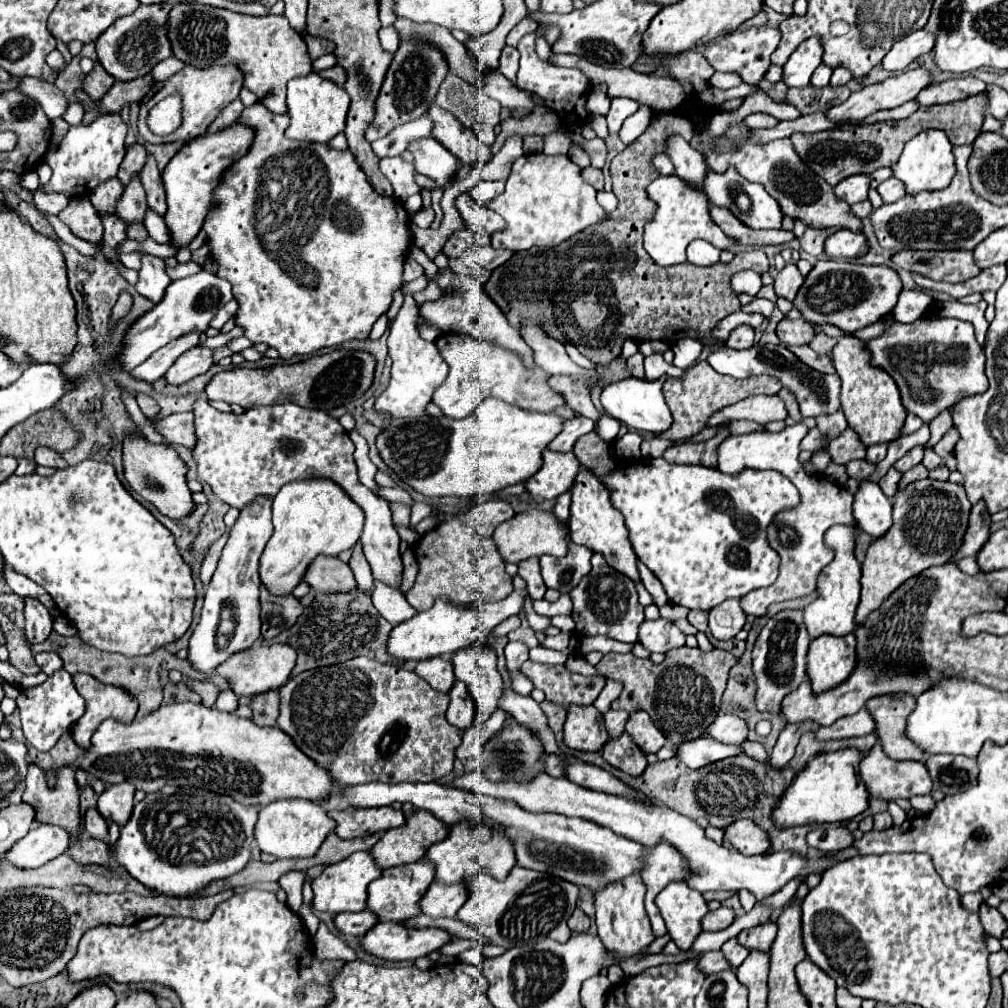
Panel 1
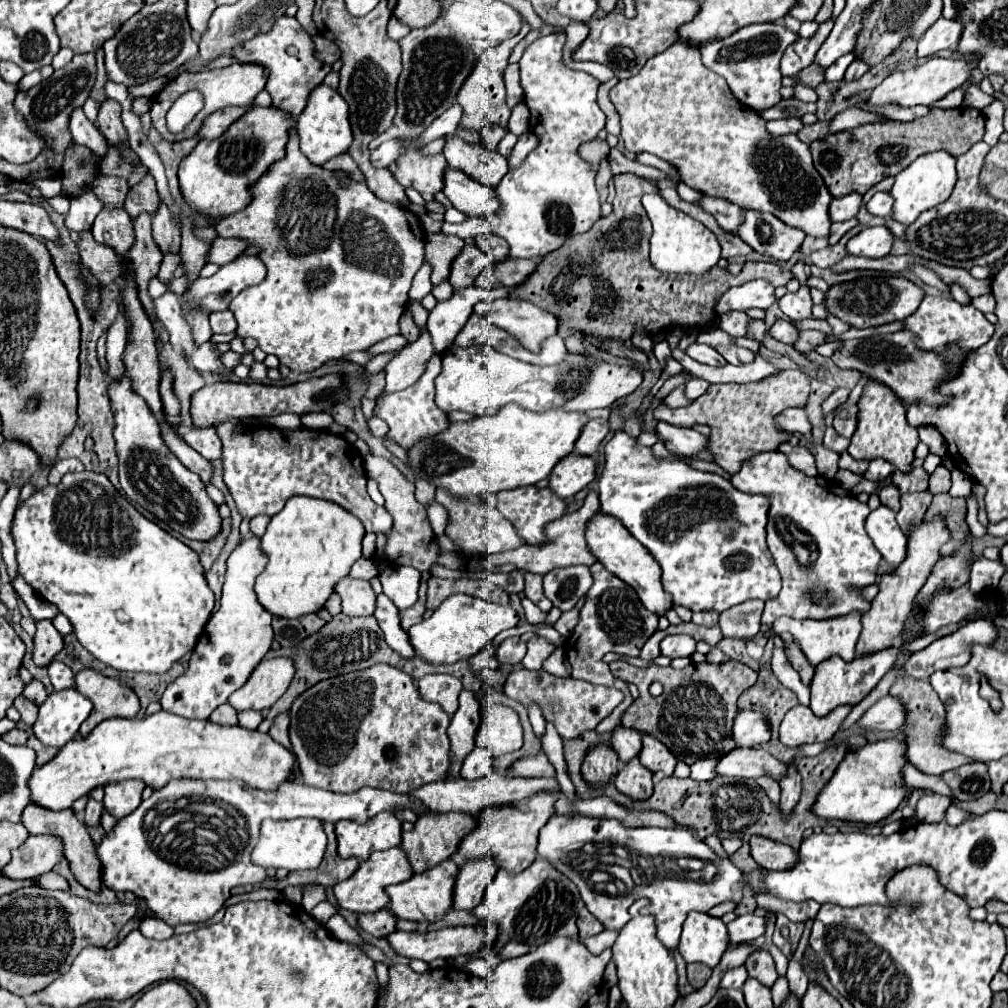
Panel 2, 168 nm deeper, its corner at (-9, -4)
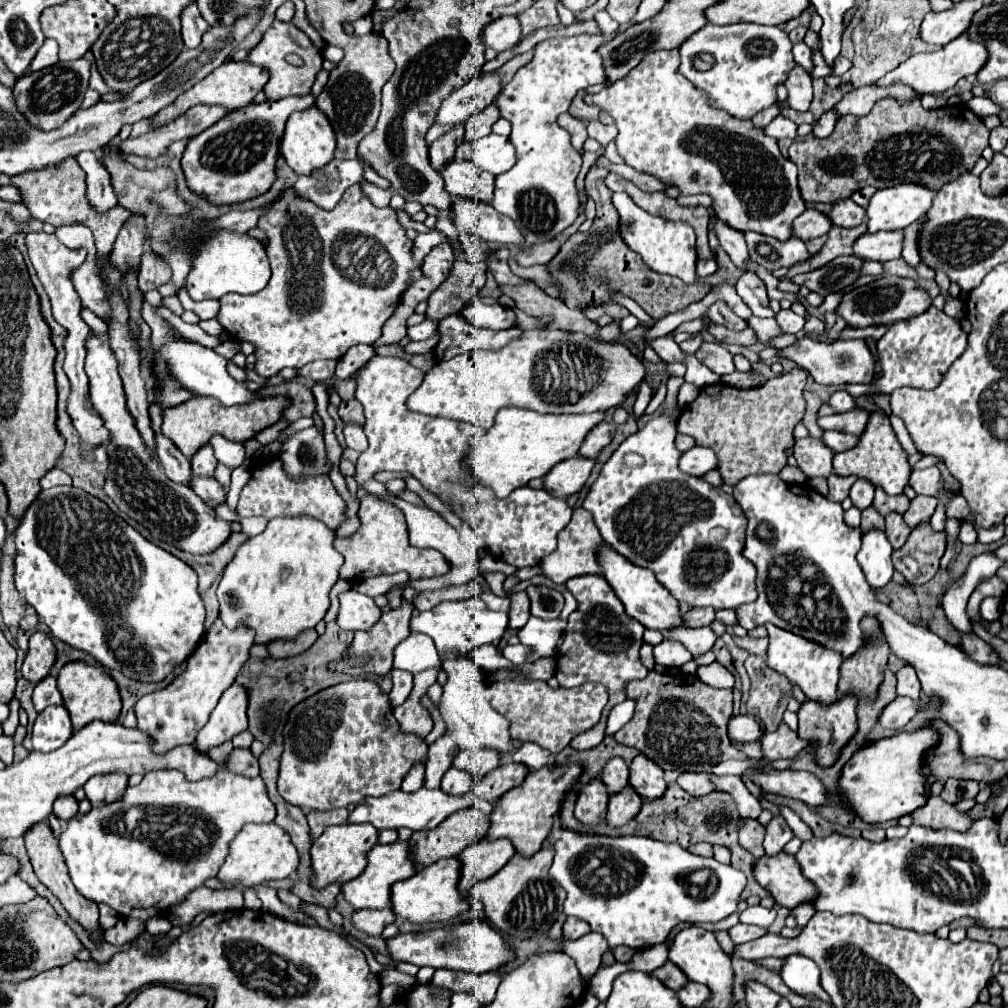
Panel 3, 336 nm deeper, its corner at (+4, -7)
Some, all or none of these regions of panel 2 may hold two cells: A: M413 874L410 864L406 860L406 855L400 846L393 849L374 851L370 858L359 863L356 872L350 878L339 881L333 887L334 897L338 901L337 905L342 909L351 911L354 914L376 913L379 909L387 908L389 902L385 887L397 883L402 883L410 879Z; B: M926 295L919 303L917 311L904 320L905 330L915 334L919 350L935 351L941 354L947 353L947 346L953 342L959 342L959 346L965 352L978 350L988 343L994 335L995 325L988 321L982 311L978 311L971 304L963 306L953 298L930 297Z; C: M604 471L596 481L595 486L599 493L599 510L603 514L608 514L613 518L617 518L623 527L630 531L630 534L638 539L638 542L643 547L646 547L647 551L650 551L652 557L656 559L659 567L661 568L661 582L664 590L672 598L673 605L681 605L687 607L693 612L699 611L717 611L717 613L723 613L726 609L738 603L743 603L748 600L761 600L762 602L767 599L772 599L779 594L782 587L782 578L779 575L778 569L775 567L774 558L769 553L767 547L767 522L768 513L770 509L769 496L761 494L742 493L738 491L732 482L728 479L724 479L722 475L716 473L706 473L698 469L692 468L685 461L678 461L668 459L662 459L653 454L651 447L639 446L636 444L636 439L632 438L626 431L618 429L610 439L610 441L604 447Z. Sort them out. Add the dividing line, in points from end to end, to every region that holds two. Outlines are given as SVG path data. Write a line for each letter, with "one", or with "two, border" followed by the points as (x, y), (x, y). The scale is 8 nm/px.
A: one
B: one
C: one

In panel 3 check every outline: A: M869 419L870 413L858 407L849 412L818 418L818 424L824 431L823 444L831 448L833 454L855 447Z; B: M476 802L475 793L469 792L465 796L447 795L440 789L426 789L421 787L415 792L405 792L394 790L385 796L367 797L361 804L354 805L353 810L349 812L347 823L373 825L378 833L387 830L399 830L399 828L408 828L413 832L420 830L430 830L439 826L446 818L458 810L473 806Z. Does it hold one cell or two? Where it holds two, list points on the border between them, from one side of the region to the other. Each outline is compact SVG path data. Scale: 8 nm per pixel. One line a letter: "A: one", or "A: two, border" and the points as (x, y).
A: two, border (824, 431), (837, 430), (855, 434), (859, 437)
B: one

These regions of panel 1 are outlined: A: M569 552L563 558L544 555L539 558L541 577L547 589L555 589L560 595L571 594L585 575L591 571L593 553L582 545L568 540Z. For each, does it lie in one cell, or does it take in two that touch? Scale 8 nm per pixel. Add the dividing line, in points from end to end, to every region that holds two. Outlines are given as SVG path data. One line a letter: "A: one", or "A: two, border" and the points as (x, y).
A: one

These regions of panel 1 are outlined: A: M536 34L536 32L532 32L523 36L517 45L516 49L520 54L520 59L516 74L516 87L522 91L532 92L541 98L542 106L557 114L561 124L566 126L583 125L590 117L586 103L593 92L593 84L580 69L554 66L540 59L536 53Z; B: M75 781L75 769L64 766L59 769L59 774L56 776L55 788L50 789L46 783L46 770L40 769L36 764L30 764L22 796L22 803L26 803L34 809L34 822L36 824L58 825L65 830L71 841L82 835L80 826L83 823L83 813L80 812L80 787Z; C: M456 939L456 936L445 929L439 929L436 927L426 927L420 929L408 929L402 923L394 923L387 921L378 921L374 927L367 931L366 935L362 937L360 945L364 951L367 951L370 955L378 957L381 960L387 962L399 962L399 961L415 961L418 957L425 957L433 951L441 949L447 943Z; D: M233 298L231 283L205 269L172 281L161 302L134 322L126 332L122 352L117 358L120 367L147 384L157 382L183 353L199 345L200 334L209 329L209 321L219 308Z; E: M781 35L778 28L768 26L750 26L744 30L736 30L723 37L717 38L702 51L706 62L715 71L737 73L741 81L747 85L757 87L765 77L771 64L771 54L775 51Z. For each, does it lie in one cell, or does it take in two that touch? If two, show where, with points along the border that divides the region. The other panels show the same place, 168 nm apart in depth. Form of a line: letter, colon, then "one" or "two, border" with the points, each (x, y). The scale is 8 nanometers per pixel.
A: one
B: one
C: one
D: two, border (200, 333), (197, 330), (191, 330), (173, 339), (141, 362), (132, 372)
E: one

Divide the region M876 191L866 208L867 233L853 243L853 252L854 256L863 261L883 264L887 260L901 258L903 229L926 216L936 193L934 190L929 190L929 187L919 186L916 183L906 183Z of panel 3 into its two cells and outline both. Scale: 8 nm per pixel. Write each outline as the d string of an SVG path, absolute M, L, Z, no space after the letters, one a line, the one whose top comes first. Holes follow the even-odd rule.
M916 183L876 190L866 208L867 231L899 230L924 218L936 195Z
M903 229L875 233L867 231L853 243L854 256L863 261L876 261L882 264L887 260L901 258L903 233Z

